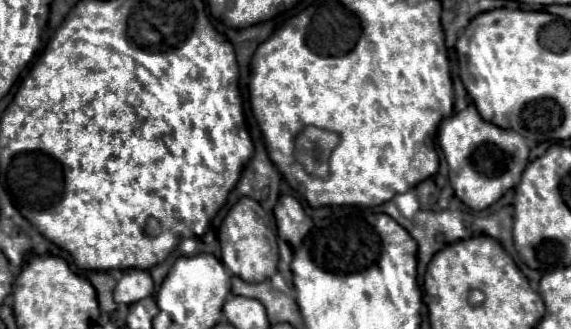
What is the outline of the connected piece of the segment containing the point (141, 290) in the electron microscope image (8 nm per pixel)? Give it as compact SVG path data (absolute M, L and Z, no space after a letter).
M129 269L117 281L115 287L115 303L135 303L153 293L153 279L149 271L143 269Z

